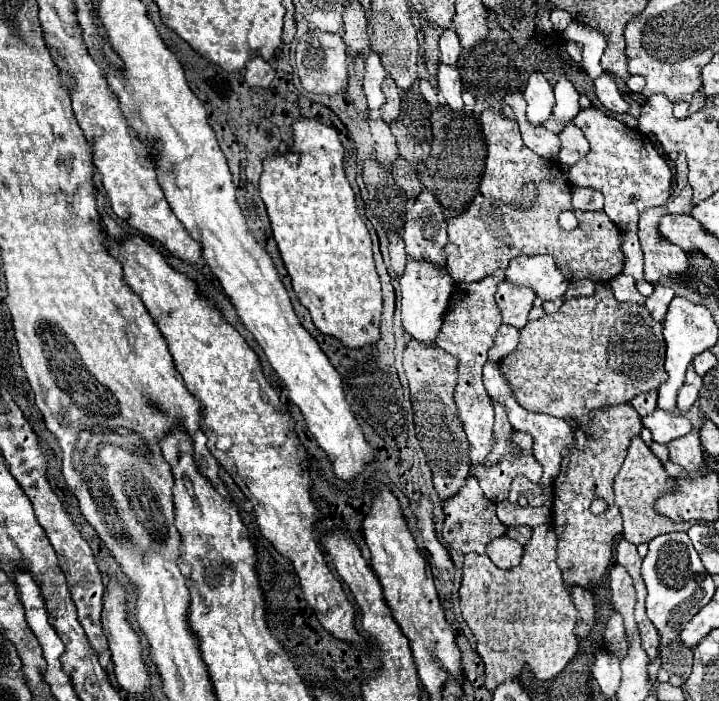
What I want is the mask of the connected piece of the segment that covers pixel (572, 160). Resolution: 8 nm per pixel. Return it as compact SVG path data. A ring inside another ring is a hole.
M568 124L560 134L560 140L562 140L562 148L560 148L560 162L562 164L576 164L580 158L584 158L590 148L588 148L588 140L584 138L584 134L580 132L578 126L574 124Z

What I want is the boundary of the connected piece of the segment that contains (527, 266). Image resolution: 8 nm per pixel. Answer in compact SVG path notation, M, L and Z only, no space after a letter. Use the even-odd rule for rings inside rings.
M522 256L506 268L506 280L514 286L528 286L542 300L560 298L568 282L550 256Z

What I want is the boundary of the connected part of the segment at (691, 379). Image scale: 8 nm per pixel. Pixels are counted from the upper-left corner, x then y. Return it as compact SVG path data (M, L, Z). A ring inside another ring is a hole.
M690 366L686 372L686 382L684 382L682 390L678 392L678 410L682 414L686 414L690 410L690 406L696 402L700 386L702 386L702 378L698 378L698 374Z

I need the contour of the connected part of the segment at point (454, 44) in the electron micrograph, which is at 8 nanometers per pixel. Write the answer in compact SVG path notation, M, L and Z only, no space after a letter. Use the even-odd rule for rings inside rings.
M448 28L446 32L442 32L440 36L440 62L442 64L456 64L458 56L460 56L460 40L454 32L454 28Z

